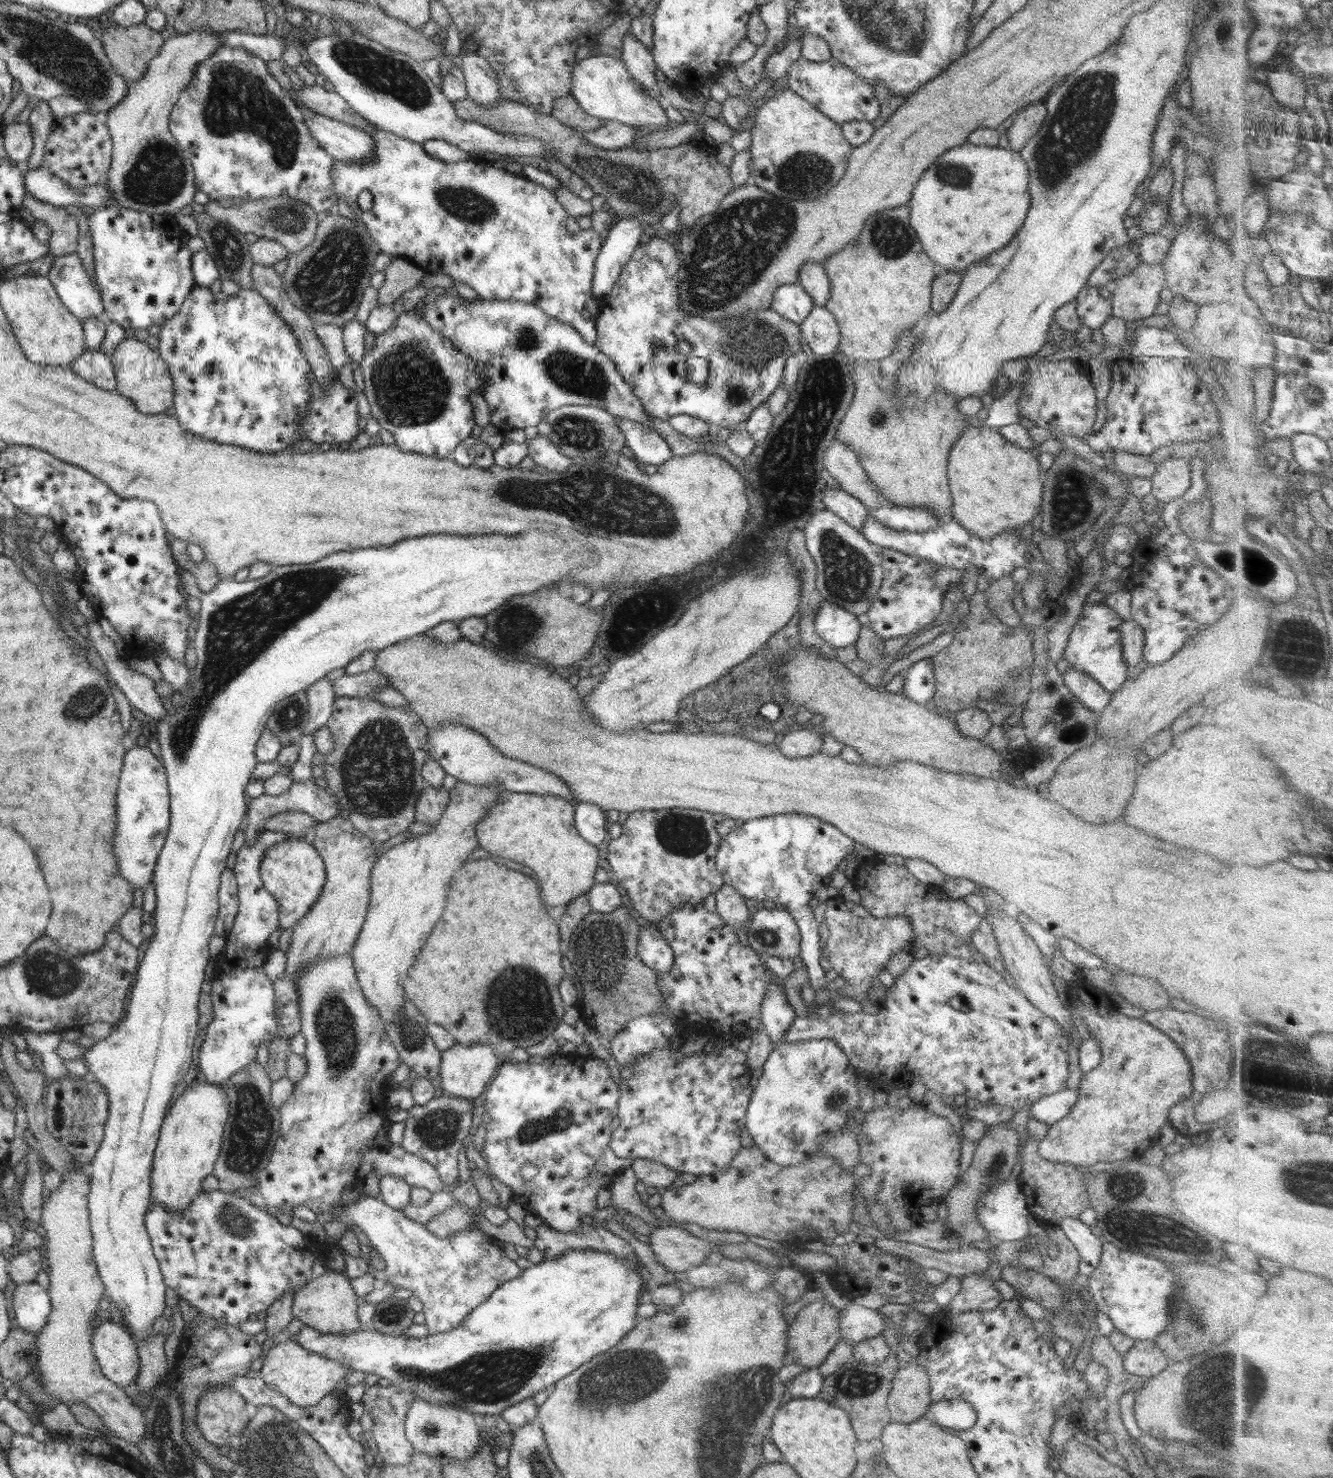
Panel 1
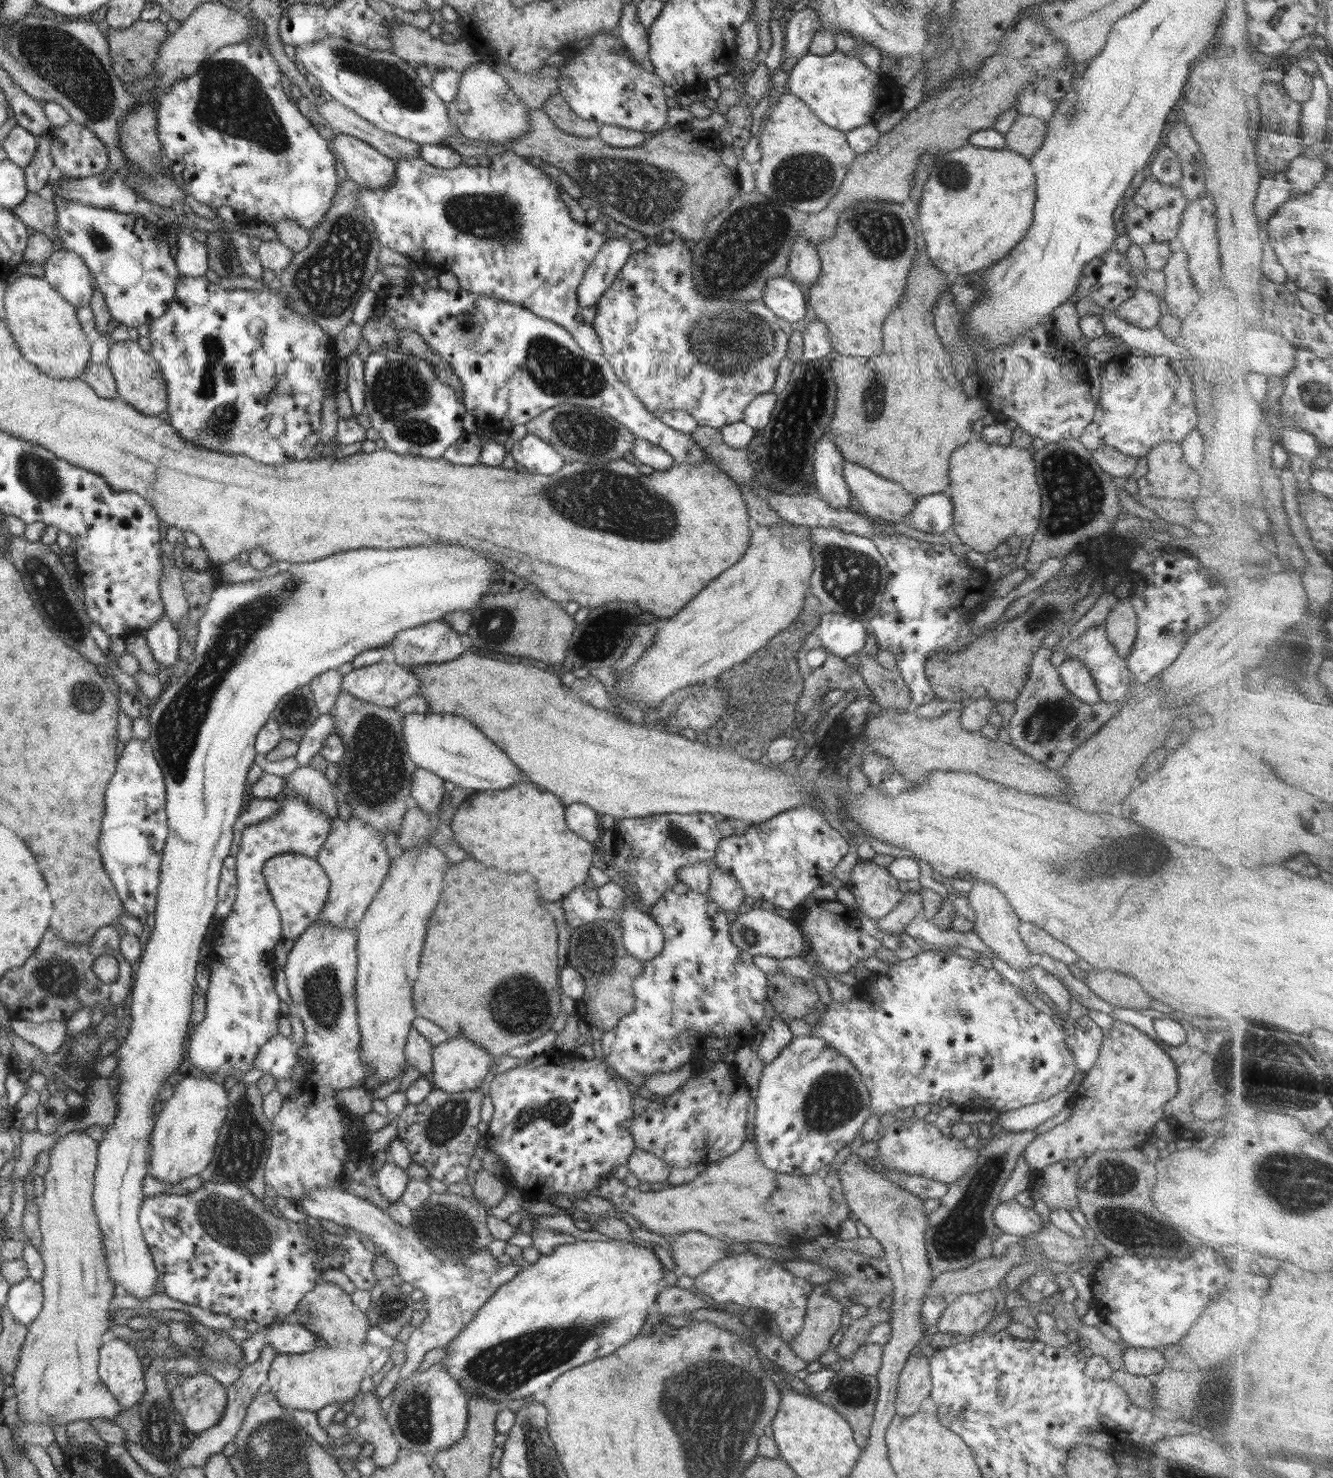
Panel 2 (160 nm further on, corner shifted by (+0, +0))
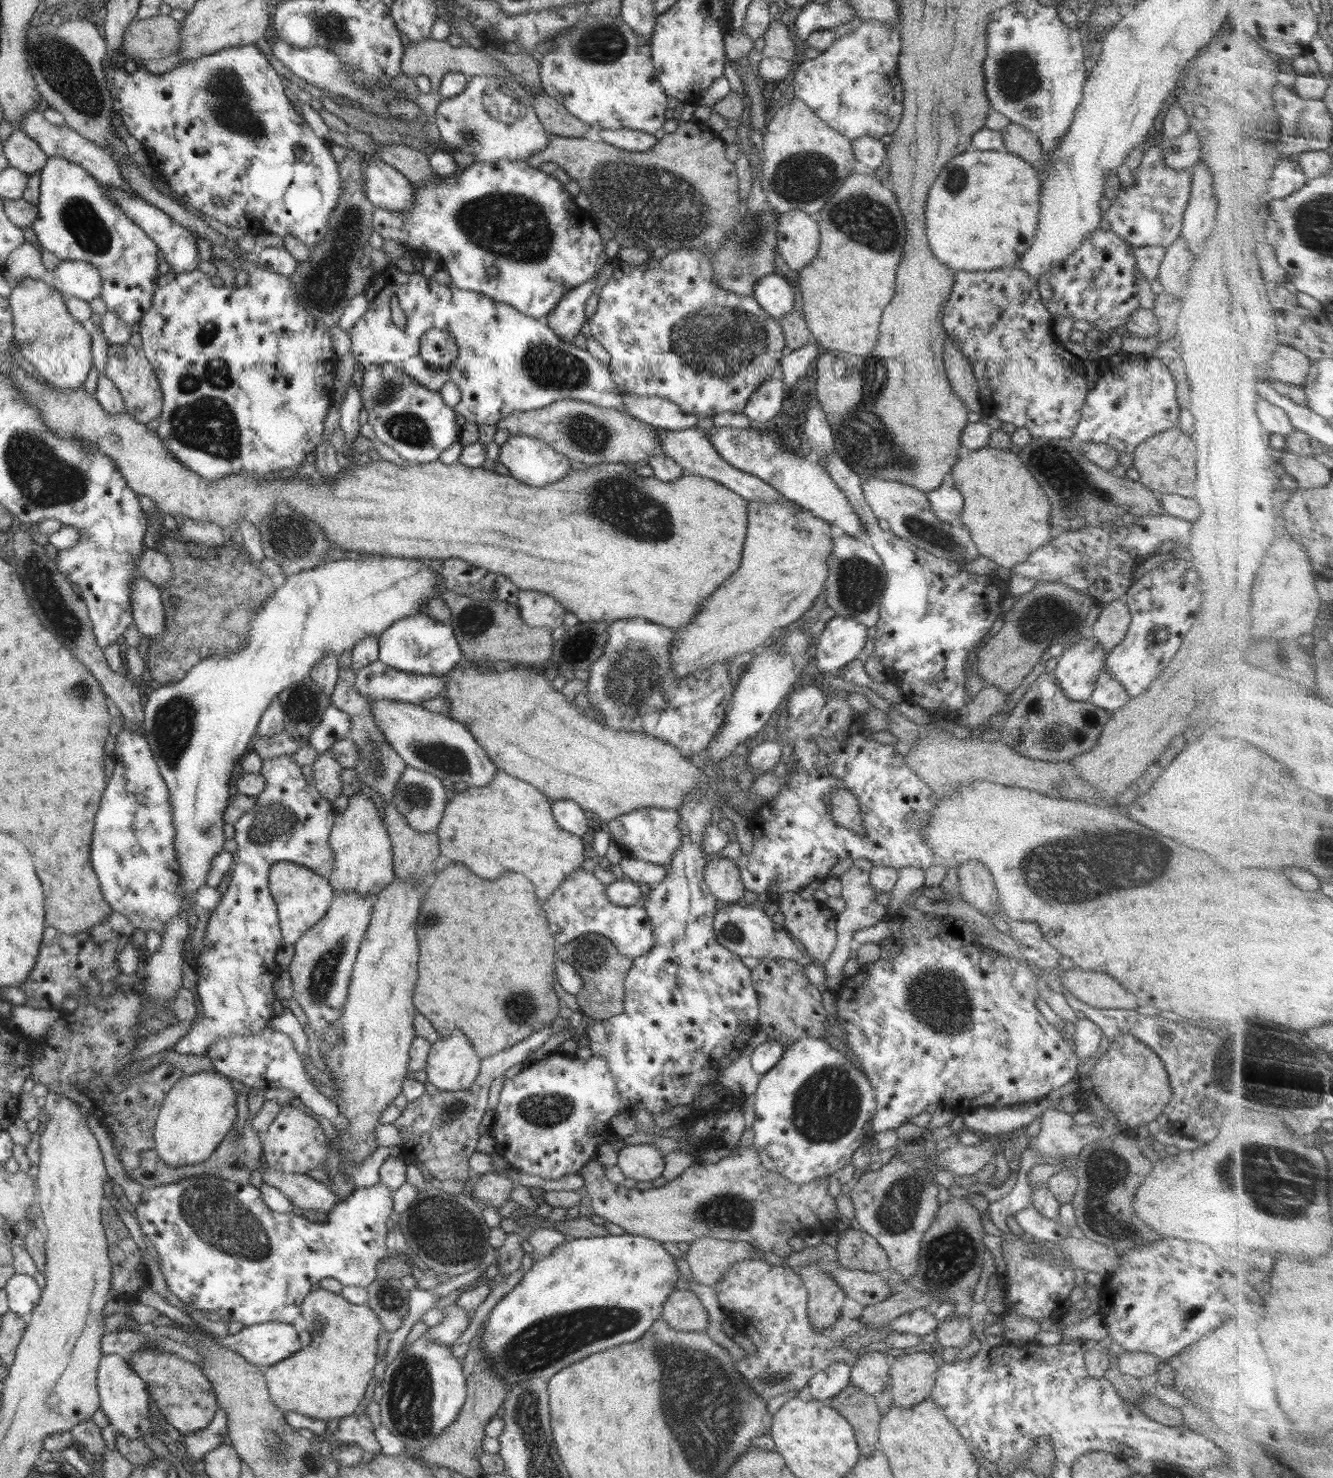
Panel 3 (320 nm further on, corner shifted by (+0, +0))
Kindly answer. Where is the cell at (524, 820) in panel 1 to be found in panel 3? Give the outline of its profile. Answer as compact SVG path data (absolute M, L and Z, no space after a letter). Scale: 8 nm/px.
M498 771L488 786L468 787L464 791L457 791L454 797L446 803L436 833L439 852L446 858L466 864L474 874L486 880L496 880L506 870L520 872L536 886L538 898L548 898L568 875L582 866L585 860L584 844L580 837L562 830L553 819L551 800L540 792L539 788L501 771Z

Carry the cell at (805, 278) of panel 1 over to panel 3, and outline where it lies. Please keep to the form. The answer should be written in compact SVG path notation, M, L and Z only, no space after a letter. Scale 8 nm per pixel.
M802 210L779 212L777 252L781 266L798 272L819 249L819 227Z

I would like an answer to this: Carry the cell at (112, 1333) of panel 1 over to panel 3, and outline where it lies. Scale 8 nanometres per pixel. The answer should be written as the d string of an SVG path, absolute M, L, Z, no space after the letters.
M114 1353L101 1356L97 1370L97 1391L100 1396L100 1410L119 1434L126 1438L142 1439L150 1433L150 1395L145 1382L133 1371L127 1359Z

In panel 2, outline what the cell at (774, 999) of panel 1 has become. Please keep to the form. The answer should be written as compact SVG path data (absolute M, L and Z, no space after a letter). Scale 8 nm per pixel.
M779 1016L772 1017L770 1027L762 1034L758 1050L755 1052L765 1064L770 1064L779 1054L780 1051L793 1039L794 1035L790 1031L788 1023L783 1022Z

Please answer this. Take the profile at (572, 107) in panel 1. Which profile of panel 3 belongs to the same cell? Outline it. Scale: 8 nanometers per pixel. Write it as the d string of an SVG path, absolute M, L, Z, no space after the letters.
M538 94L532 100L532 105L547 134L568 138L592 135L593 127L572 116L555 98L546 94Z

